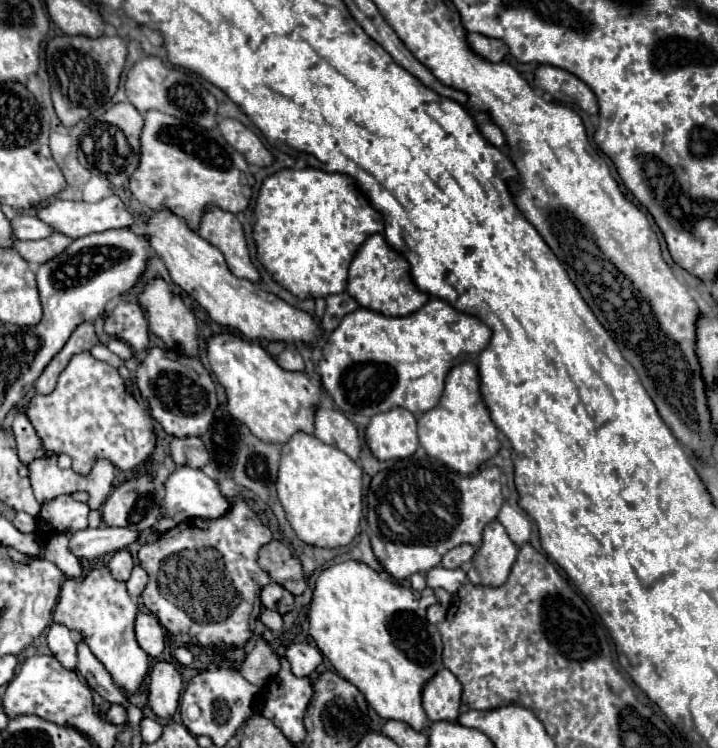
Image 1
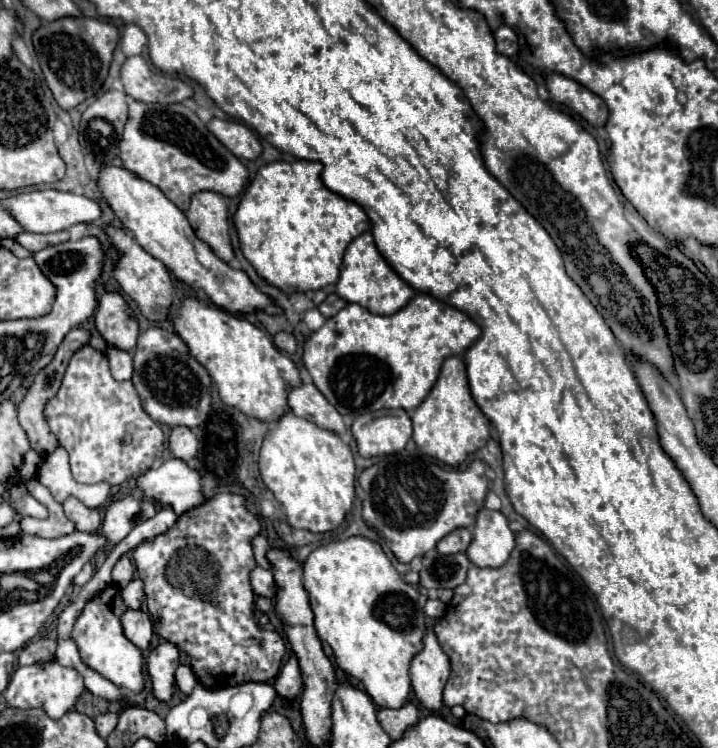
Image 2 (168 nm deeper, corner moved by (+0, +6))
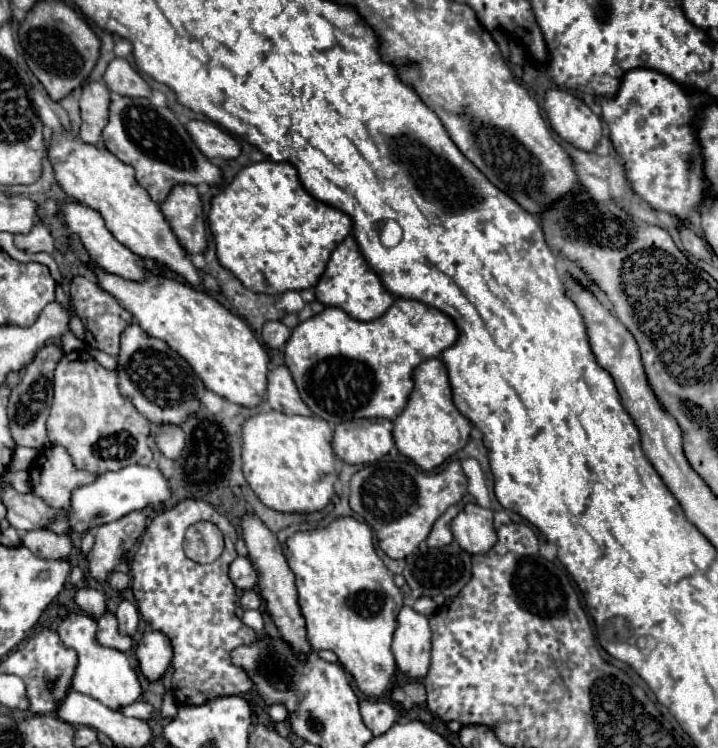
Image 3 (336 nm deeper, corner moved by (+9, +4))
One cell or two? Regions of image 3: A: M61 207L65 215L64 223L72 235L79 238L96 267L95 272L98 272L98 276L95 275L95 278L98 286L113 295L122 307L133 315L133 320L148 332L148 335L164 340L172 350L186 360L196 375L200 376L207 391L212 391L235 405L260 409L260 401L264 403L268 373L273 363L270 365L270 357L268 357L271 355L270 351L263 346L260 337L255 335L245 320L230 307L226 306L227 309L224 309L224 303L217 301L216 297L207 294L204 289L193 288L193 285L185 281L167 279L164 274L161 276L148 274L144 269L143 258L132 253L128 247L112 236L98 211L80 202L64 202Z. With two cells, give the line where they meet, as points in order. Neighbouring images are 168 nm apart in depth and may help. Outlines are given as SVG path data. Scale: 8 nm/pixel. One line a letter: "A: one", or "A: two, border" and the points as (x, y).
A: two, border (96, 268), (101, 267), (111, 274), (136, 281), (142, 281), (147, 273)

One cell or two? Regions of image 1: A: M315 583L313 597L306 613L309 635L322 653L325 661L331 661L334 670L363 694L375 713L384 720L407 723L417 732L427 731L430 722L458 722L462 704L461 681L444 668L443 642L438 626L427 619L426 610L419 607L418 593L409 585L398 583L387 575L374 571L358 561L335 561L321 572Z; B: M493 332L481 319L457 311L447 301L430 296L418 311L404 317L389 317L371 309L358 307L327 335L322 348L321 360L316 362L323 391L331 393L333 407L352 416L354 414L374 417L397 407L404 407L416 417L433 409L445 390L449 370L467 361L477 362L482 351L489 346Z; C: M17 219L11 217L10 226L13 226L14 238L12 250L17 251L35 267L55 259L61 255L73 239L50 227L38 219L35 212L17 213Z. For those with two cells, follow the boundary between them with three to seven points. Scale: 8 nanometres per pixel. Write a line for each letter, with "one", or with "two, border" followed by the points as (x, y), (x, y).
A: two, border (443, 668), (422, 689), (421, 705), (430, 721)
B: one
C: two, border (54, 232), (42, 238), (16, 240)

